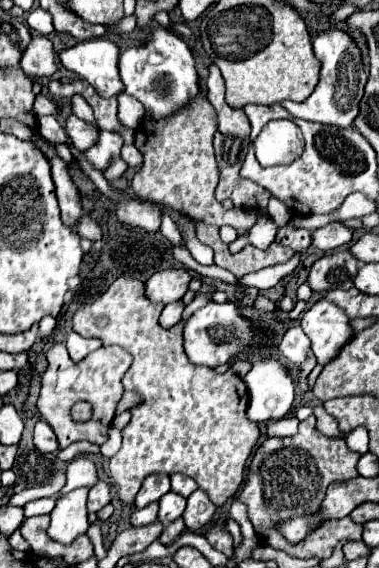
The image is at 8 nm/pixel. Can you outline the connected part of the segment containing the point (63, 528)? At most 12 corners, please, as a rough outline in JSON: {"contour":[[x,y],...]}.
{"contour":[[88,488],[58,498],[48,536],[70,544],[88,530]]}

